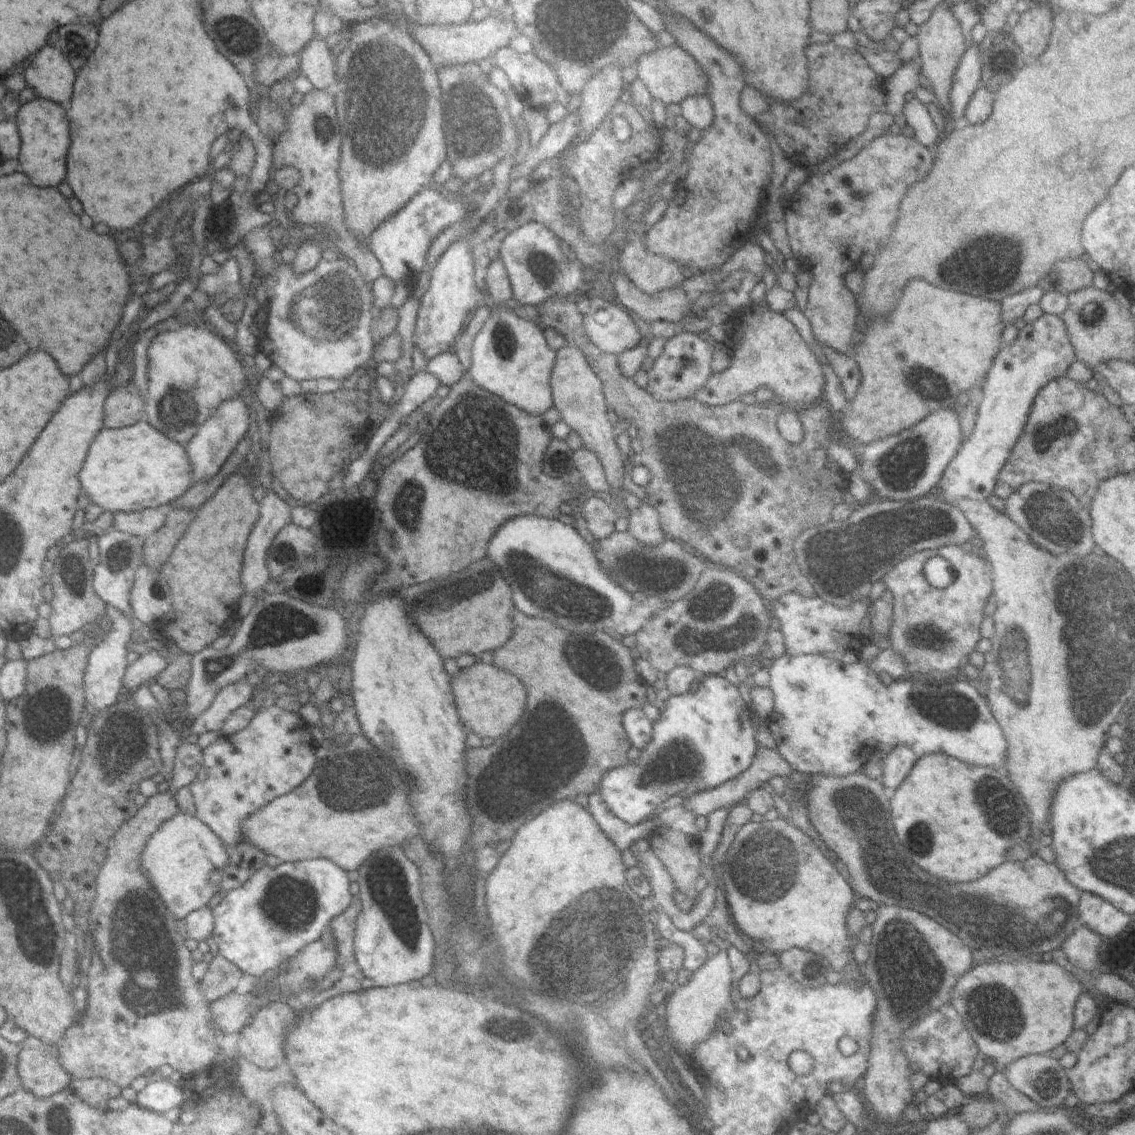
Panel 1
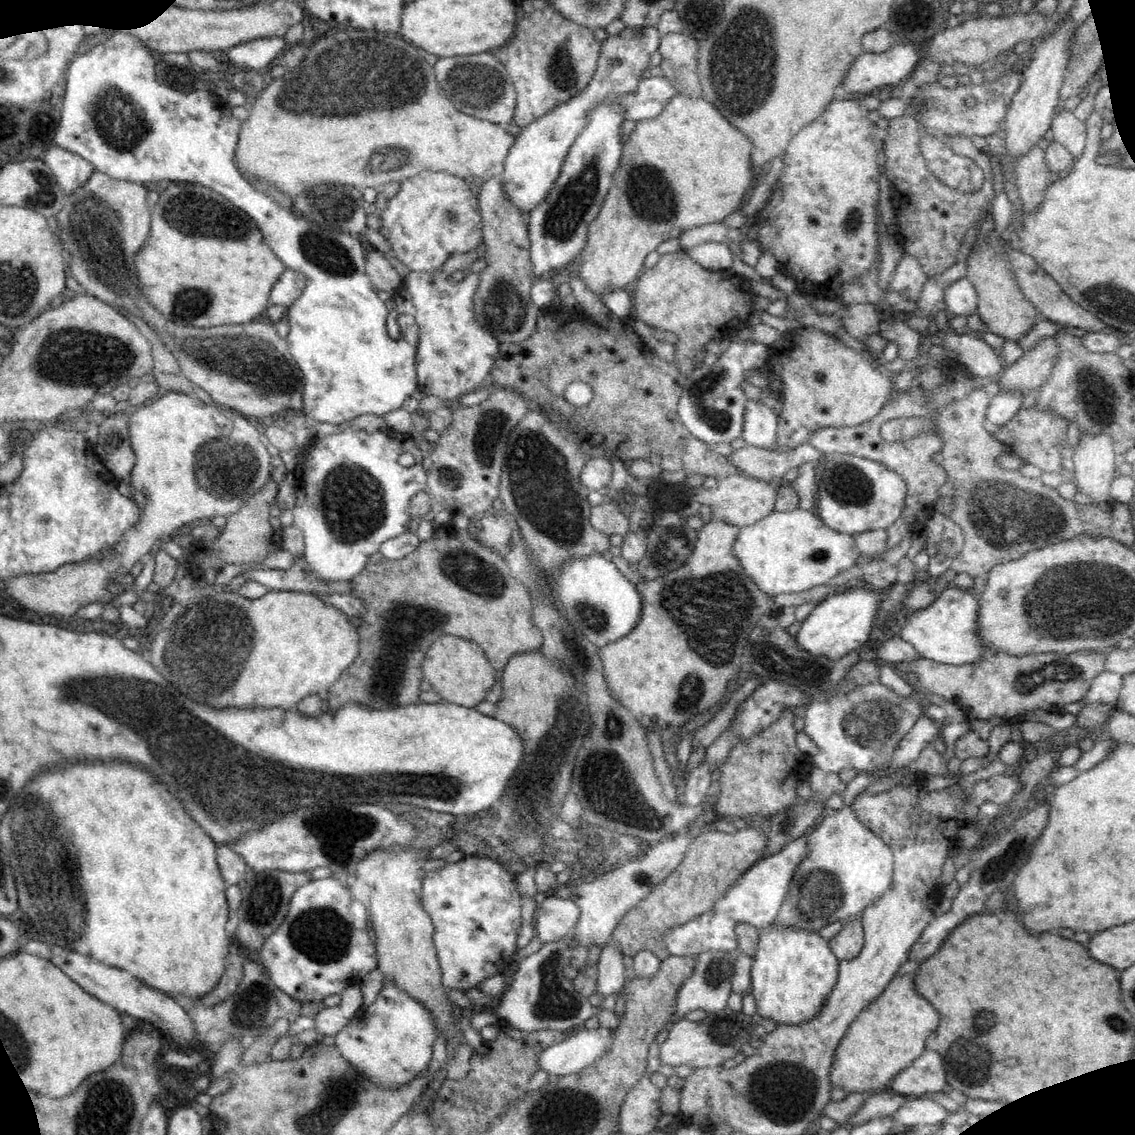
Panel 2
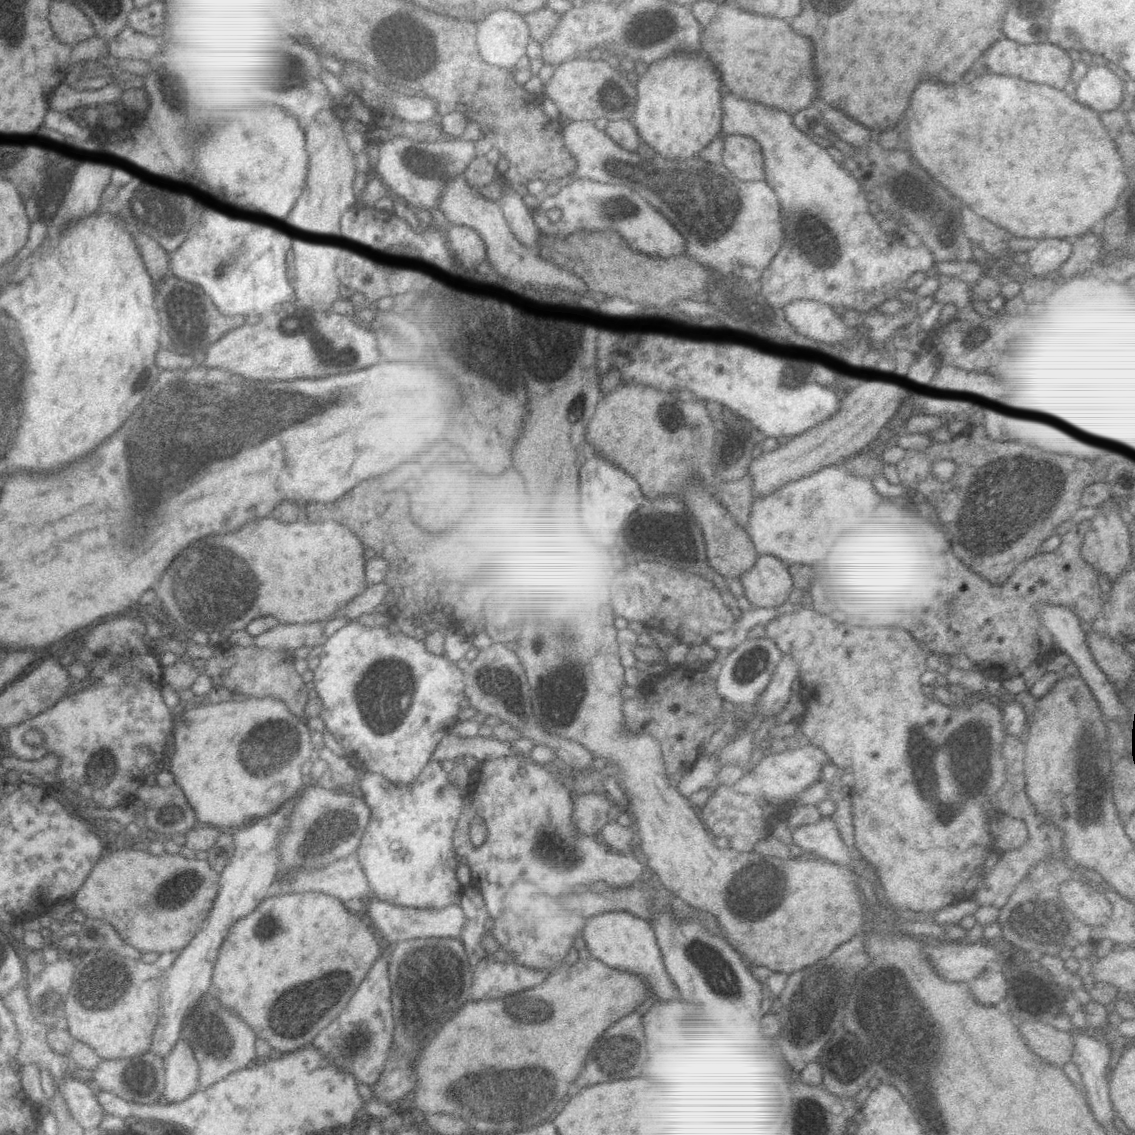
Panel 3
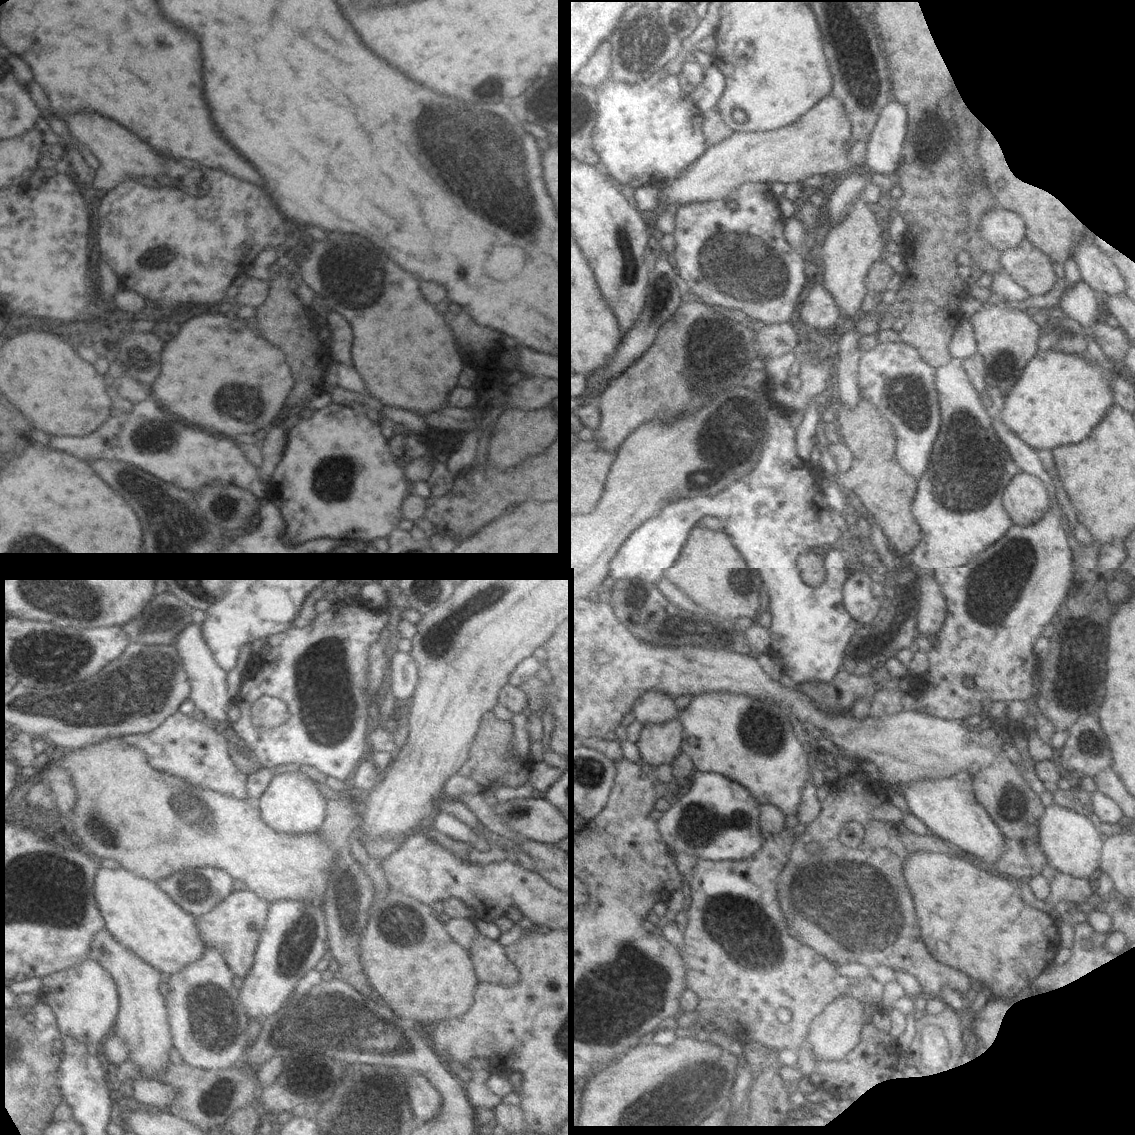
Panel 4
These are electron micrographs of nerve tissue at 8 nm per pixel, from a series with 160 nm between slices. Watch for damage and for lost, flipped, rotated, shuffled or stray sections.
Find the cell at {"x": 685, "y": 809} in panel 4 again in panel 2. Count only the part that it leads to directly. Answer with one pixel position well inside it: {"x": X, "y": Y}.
{"x": 857, "y": 495}

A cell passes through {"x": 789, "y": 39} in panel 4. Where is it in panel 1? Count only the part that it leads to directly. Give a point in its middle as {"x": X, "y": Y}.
{"x": 186, "y": 861}

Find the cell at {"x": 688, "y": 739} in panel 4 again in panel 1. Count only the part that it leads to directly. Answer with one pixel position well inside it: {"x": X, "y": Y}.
{"x": 510, "y": 359}

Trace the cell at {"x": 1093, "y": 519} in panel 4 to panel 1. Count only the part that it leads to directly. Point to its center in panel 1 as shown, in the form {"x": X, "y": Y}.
{"x": 20, "y": 402}

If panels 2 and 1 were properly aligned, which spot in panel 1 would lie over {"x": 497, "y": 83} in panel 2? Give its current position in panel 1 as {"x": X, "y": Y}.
{"x": 1051, "y": 490}

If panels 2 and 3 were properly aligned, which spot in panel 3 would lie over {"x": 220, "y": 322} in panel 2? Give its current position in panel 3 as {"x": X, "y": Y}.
{"x": 297, "y": 891}

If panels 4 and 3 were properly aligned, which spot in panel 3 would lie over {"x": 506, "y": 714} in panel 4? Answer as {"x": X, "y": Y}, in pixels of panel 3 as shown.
{"x": 648, "y": 689}

